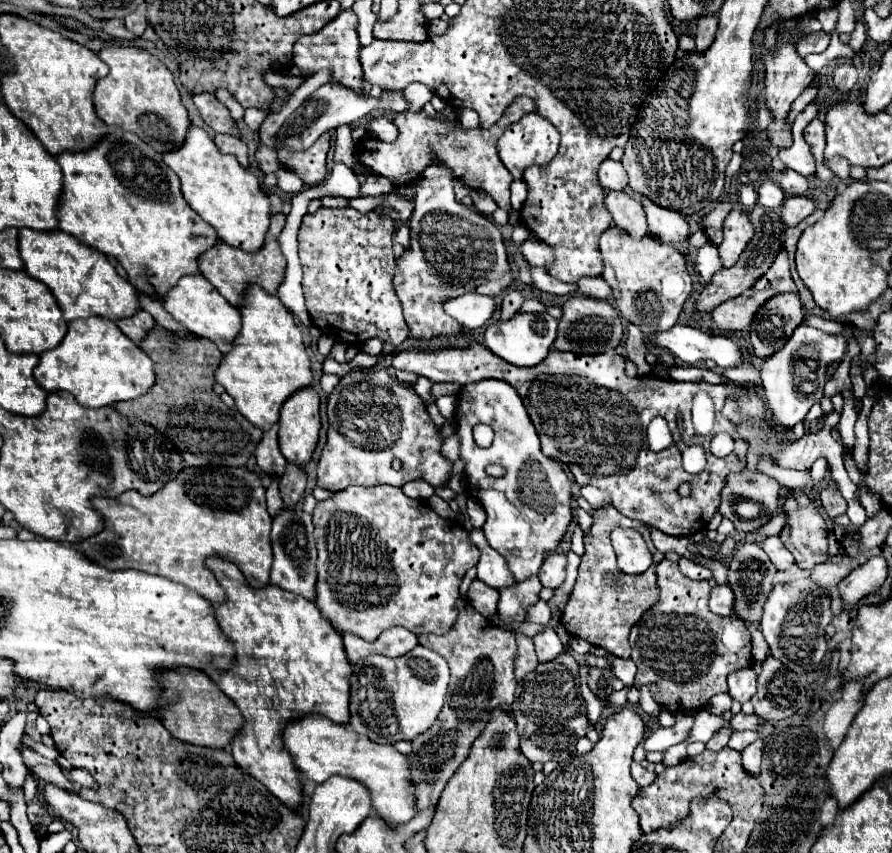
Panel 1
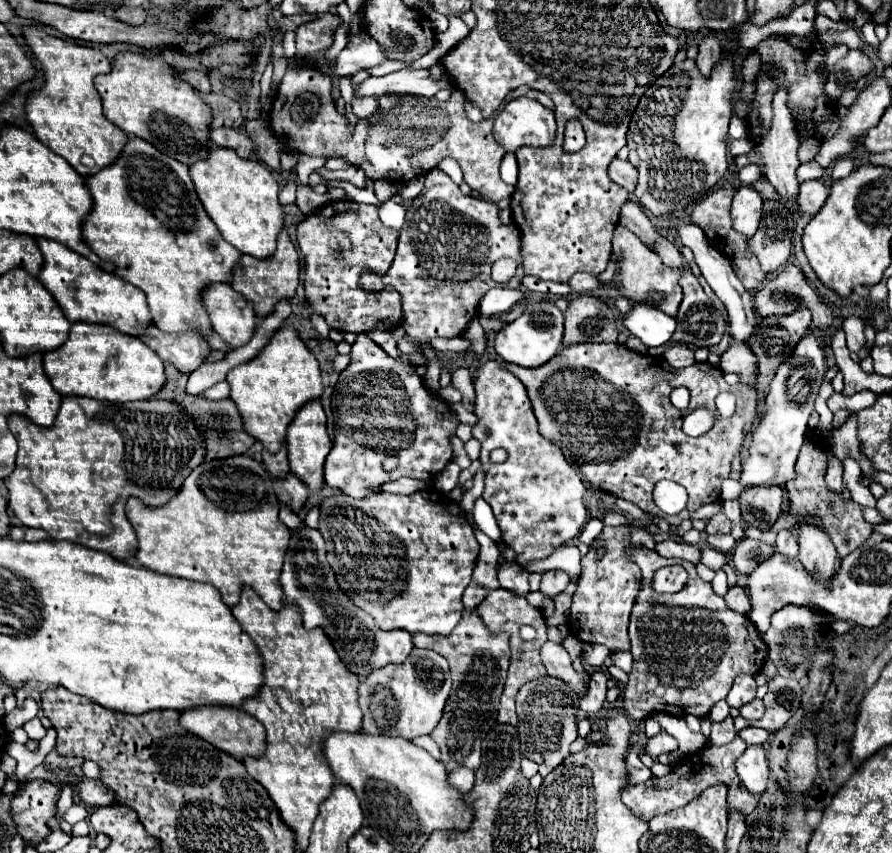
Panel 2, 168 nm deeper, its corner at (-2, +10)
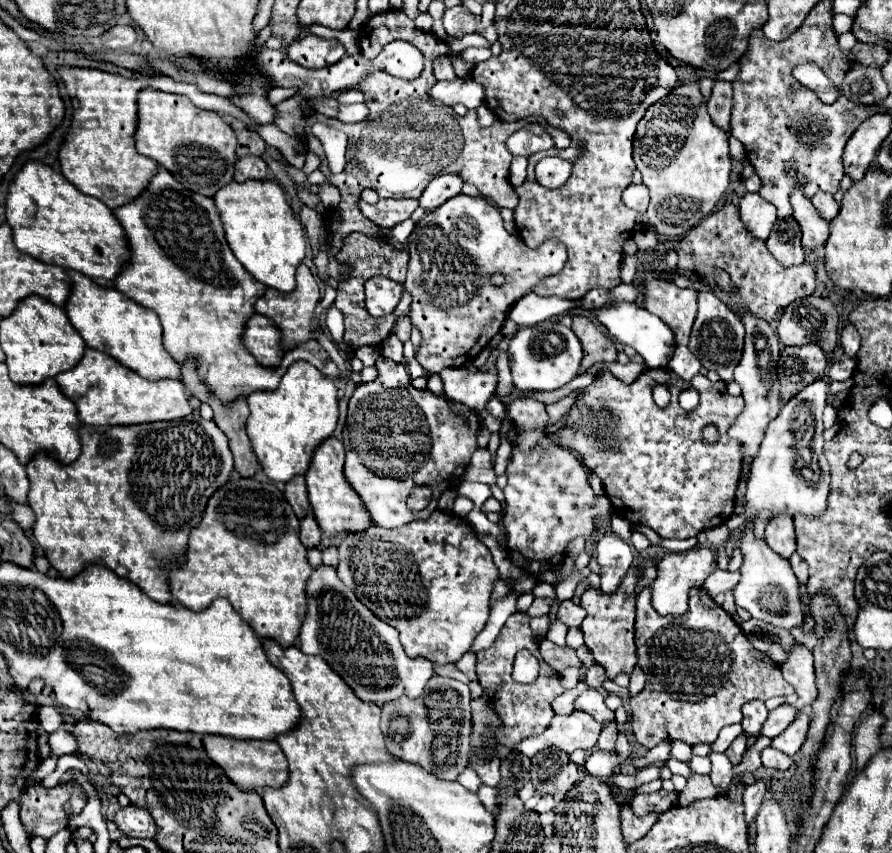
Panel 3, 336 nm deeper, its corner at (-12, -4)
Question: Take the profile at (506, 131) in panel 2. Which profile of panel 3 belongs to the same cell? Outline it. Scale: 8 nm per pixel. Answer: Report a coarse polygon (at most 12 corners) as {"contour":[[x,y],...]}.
{"contour":[[526,124],[508,138],[514,156],[554,146],[540,124]]}

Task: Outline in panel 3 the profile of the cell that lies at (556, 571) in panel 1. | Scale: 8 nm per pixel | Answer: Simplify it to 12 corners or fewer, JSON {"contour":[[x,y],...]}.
{"contour":[[572,600],[560,602],[558,620],[568,628],[578,628],[586,610]]}

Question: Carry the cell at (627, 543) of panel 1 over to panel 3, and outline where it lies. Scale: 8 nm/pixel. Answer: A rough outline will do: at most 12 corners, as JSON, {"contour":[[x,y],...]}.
{"contour":[[702,588],[636,604],[632,732],[712,744],[742,704],[794,694]]}

